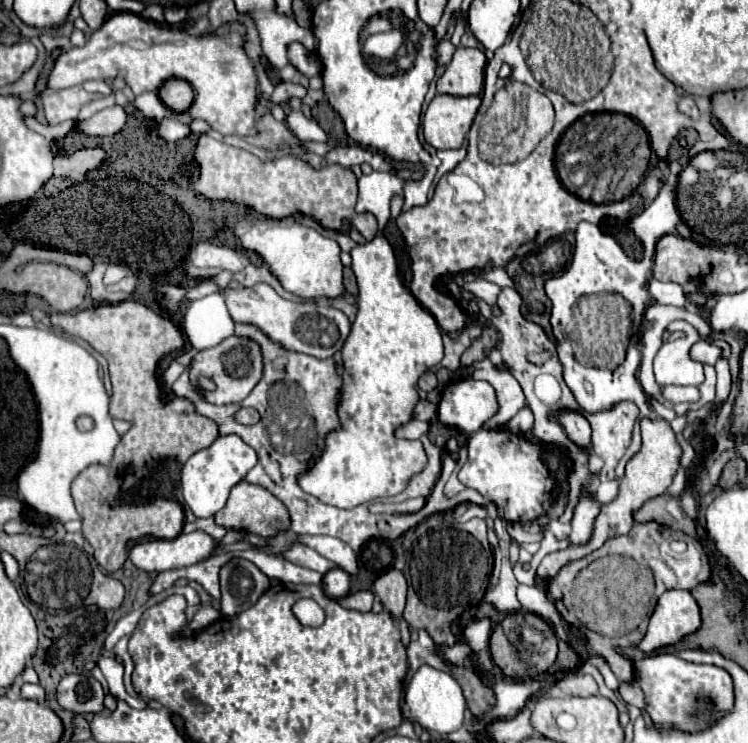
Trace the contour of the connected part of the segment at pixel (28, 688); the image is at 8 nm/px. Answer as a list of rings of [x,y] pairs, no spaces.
[[[25,683],[21,687],[21,695],[25,699],[35,699],[35,701],[43,701],[45,699],[45,691],[43,691],[41,685],[29,685],[29,683]]]

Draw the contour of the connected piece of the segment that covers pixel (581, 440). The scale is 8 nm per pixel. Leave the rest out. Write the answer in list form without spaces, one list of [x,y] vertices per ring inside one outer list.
[[[565,409],[559,413],[559,421],[565,427],[569,439],[579,449],[591,449],[591,425],[587,423],[587,419],[581,413]]]

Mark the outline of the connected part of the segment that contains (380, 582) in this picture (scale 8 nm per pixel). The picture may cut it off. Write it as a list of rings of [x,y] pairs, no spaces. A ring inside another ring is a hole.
[[[391,569],[373,583],[373,589],[381,597],[385,609],[391,613],[391,617],[401,619],[403,607],[405,607],[405,597],[407,597],[405,577],[397,569]]]

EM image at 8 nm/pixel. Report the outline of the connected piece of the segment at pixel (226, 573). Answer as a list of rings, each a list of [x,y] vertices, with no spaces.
[[[231,559],[221,567],[219,577],[223,617],[239,615],[269,589],[269,577],[247,559]]]

